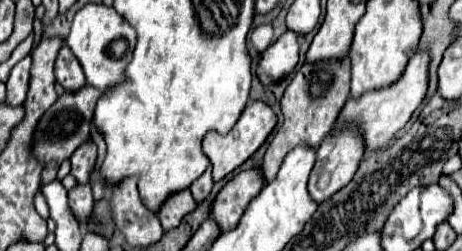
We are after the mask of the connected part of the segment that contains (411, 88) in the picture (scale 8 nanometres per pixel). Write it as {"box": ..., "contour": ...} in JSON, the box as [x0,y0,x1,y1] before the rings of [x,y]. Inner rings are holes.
{"box":[338,50,430,150],"contour":[[[416,50],[412,58],[408,58],[408,66],[404,68],[404,74],[400,76],[400,82],[396,82],[396,86],[388,86],[388,90],[368,90],[368,94],[362,94],[360,98],[348,98],[344,110],[338,116],[338,122],[356,124],[364,134],[368,150],[386,146],[422,104],[428,90],[428,66],[430,54]]]}

